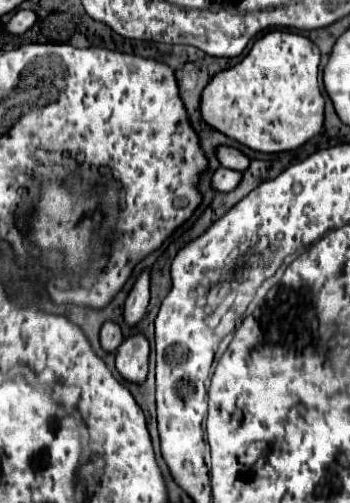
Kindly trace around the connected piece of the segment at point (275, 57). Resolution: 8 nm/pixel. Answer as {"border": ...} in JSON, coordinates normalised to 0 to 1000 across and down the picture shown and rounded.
{"border":[[[771,62],[726,85],[680,129],[606,153],[577,185],[571,225],[594,249],[726,300],[846,296],[920,256],[926,197],[909,173],[909,129],[914,101],[886,78]]]}

